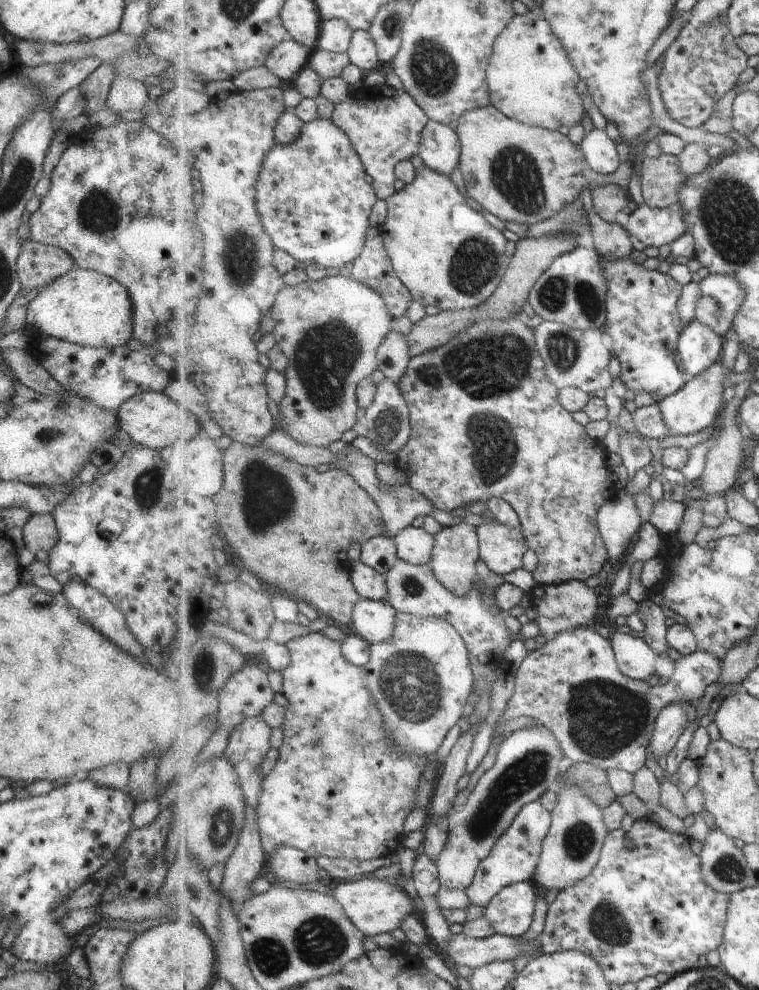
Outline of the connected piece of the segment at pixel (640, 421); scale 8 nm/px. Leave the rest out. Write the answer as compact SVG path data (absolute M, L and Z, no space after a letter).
M659 400L648 407L639 407L631 414L632 422L645 438L660 440L672 434L672 428L666 423Z

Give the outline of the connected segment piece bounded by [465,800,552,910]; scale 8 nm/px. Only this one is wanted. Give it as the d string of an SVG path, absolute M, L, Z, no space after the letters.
M540 800L525 805L507 832L497 840L492 853L479 865L473 884L465 890L470 901L485 910L505 887L520 882L532 882L540 861L543 842L551 828L552 813Z

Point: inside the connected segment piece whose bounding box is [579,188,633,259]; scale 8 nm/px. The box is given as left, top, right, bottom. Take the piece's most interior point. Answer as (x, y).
(612, 241)

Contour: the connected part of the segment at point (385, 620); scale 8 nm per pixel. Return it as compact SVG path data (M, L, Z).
M361 599L353 613L356 634L371 645L389 642L395 634L398 610L387 600Z

